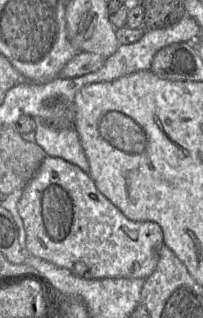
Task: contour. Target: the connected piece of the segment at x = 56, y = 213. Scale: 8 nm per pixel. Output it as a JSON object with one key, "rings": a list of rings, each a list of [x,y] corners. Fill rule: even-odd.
{"rings":[[[47,156],[36,175],[22,190],[18,211],[26,233],[26,250],[56,266],[86,279],[133,278],[146,280],[155,270],[158,250],[164,244],[163,231],[152,221],[128,219],[96,187],[89,174],[58,157]]]}

